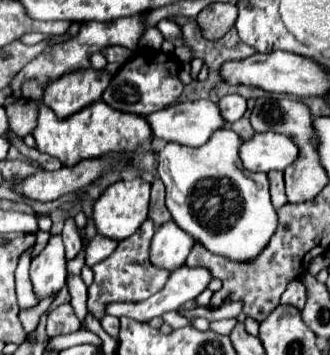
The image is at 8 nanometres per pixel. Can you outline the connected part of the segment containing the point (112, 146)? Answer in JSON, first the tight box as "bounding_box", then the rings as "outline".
{"bounding_box":[33,102,155,174],"outline":[[[103,102],[91,104],[87,110],[83,108],[79,116],[73,116],[73,120],[55,120],[49,108],[41,108],[33,136],[37,140],[37,150],[59,158],[63,166],[75,166],[81,160],[125,152],[129,156],[129,162],[135,164],[135,170],[155,174],[155,154],[151,154],[153,136],[151,128],[147,128],[147,122],[141,116],[123,116],[123,112],[115,112]]]}

